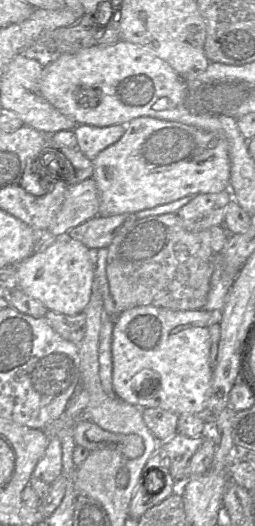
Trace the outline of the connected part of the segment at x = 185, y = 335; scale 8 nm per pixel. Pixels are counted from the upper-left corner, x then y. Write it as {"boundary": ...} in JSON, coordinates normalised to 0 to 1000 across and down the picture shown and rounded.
{"boundary":[[[545,582],[471,595],[439,633],[439,732],[455,753],[549,776],[792,789],[835,713],[820,624],[867,608],[871,589]]]}

